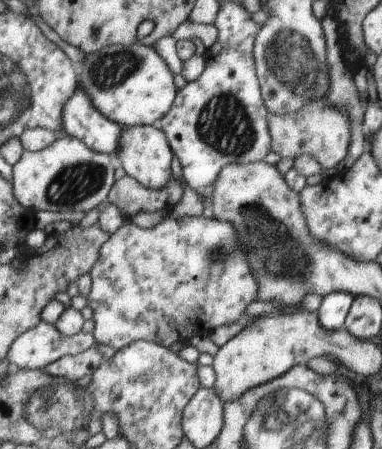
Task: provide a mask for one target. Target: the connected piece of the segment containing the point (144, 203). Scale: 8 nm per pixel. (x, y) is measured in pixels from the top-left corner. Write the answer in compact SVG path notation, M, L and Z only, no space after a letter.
M125 175L110 188L106 202L113 203L124 215L138 215L141 211L169 210L180 203L185 181L173 178L164 189L148 188L137 179Z

